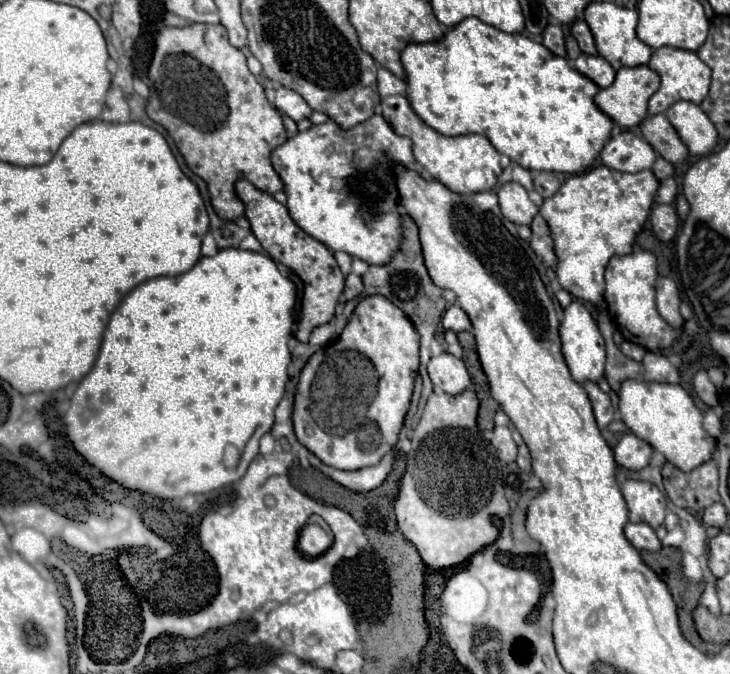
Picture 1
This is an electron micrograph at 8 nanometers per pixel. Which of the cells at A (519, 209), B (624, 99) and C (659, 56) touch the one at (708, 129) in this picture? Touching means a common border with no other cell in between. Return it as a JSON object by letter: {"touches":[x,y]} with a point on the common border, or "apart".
{"A":"apart","B":"apart","C":{"touches":[682,99]}}

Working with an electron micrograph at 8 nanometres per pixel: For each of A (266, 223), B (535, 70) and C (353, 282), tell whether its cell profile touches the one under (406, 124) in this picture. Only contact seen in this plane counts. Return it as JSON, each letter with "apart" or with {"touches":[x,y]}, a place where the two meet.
{"A":"apart","B":{"touches":[451,135]},"C":"apart"}

